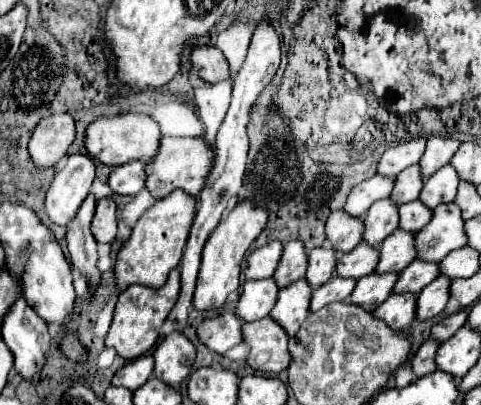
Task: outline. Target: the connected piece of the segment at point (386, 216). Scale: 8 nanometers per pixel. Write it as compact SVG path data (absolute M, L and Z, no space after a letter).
M391 198L377 200L365 216L363 240L371 246L379 246L391 232L399 228L399 208L391 204Z

